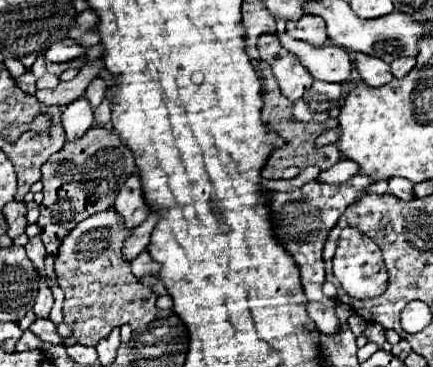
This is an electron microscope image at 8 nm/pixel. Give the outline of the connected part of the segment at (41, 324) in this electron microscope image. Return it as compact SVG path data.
M37 319L33 325L31 325L31 331L45 343L51 343L51 345L65 345L65 339L57 333L57 327L53 321L49 319Z

